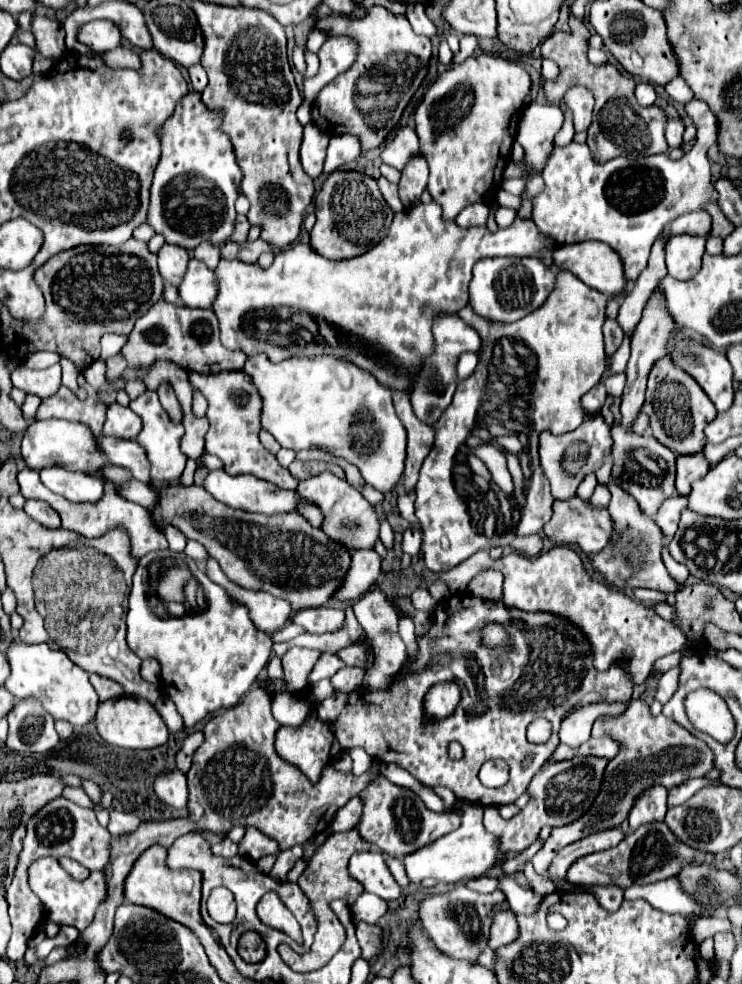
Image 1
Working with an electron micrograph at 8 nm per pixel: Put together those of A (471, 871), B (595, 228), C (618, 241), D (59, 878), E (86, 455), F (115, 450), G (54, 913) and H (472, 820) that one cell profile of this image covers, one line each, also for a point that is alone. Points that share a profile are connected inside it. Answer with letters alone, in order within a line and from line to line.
A H
B C
D G
E
F

